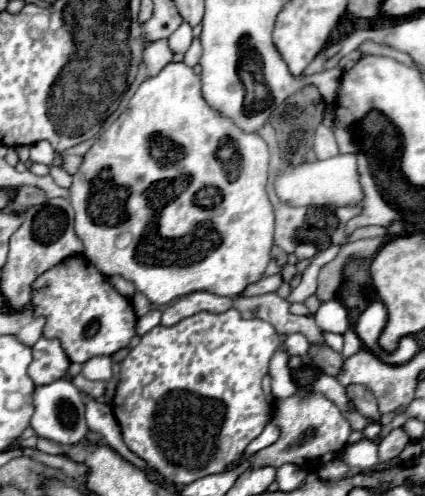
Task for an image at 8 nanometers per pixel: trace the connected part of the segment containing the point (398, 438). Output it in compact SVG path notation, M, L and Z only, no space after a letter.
M402 428L392 430L392 432L380 442L380 446L378 446L380 462L382 462L382 464L388 464L388 462L392 462L394 458L398 458L400 452L406 448L406 444L408 444L406 432L404 432Z

